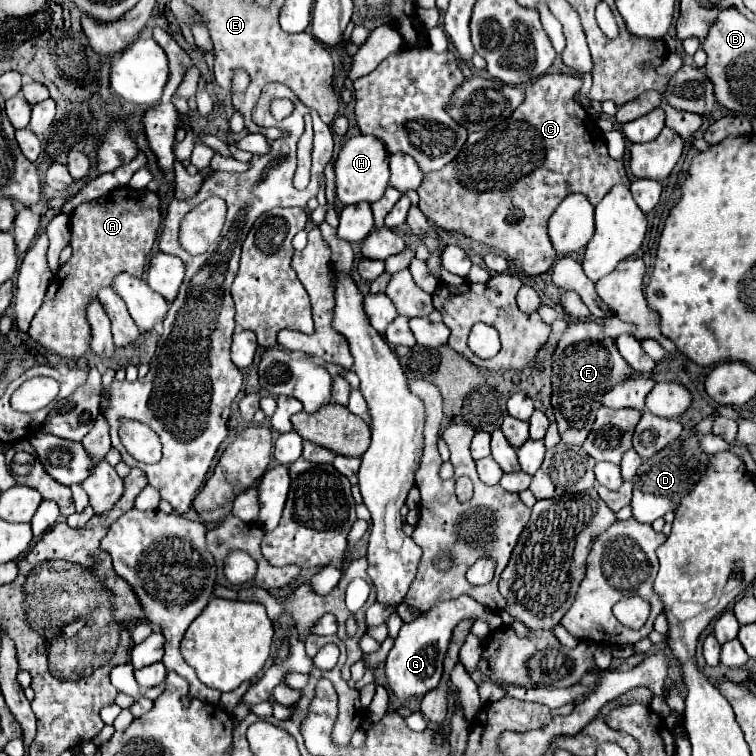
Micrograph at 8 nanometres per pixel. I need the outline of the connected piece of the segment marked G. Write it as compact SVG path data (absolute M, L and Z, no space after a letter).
M464 594L456 600L436 604L430 612L420 614L414 622L404 624L400 628L400 634L396 636L396 642L390 650L390 654L386 658L386 666L384 666L388 686L396 698L406 700L412 696L424 696L428 690L434 690L434 686L438 686L438 680L442 678L442 662L444 662L446 650L450 644L450 634L462 618L484 618L490 624L490 628L502 626L500 614L490 612L486 606L476 602L472 596Z

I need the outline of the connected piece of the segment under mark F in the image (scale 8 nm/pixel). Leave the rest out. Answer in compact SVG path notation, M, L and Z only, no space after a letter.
M586 320L586 322L578 322L574 326L568 326L558 342L558 346L554 348L552 354L552 406L554 406L554 414L556 414L556 424L558 424L558 432L564 444L574 444L574 446L582 446L592 424L594 424L594 414L598 410L598 406L602 406L600 398L602 394L614 386L614 382L618 382L618 378L626 378L626 374L630 374L630 366L626 366L626 362L622 362L622 356L618 354L614 340L606 338L602 334L602 326L594 320Z

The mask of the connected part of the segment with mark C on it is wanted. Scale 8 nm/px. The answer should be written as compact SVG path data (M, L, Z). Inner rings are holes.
M544 74L526 88L526 100L506 122L490 130L472 132L462 148L462 154L458 154L458 158L446 168L428 174L418 188L418 206L426 218L444 230L464 232L466 236L504 252L504 256L508 256L526 274L546 272L556 260L546 228L548 218L558 204L568 194L580 192L590 200L590 204L596 206L612 186L630 182L624 164L608 156L604 134L596 120L574 100L580 88L582 78L578 76Z

